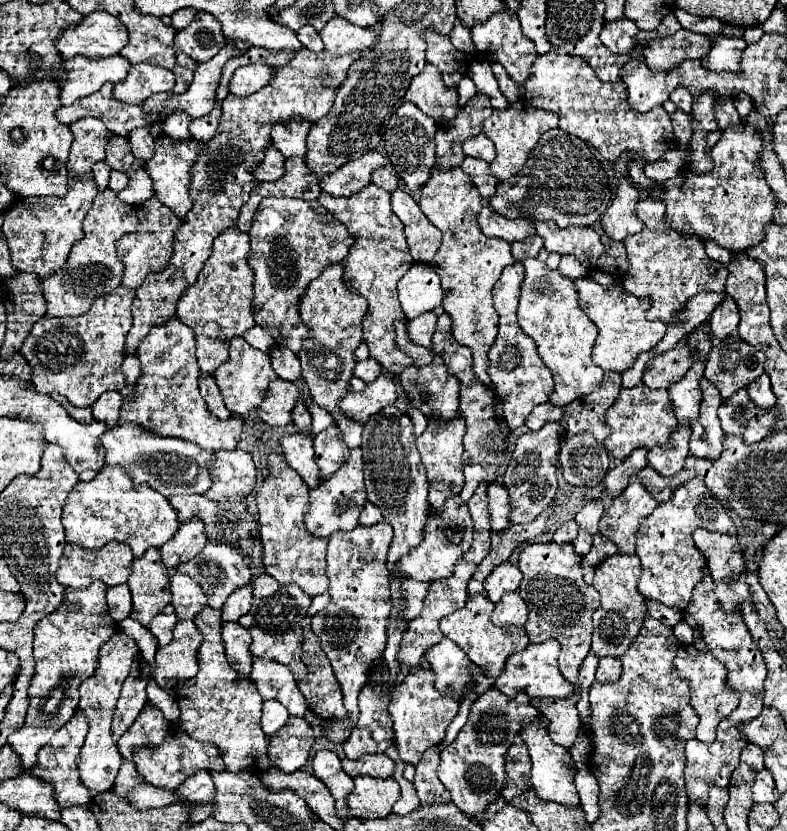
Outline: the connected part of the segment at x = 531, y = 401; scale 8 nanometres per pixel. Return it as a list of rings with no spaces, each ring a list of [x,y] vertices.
[[[515,262],[507,268],[503,268],[499,280],[493,286],[493,302],[495,310],[499,314],[499,334],[489,350],[489,378],[491,386],[495,388],[495,394],[503,402],[503,418],[511,430],[517,430],[525,424],[525,418],[531,414],[531,410],[537,404],[543,404],[549,400],[549,394],[553,390],[553,378],[547,366],[541,362],[535,342],[519,328],[517,322],[517,302],[521,296],[521,282],[525,268],[521,262]]]

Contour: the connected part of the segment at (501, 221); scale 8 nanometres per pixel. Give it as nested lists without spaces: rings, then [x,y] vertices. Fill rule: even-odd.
[[[483,206],[477,220],[479,220],[479,228],[481,228],[481,232],[485,236],[501,238],[501,240],[505,240],[509,244],[519,242],[519,240],[523,240],[523,238],[527,238],[527,236],[531,236],[535,232],[533,222],[529,222],[525,218],[509,220],[509,218],[497,216],[489,206]]]

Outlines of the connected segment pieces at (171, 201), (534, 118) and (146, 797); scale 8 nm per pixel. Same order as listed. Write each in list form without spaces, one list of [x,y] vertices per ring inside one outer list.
[[[163,134],[161,138],[155,140],[155,154],[151,156],[151,160],[145,162],[145,172],[153,180],[155,198],[161,204],[169,206],[175,212],[175,216],[181,220],[193,206],[193,202],[189,198],[189,184],[191,184],[191,168],[193,168],[197,156],[199,156],[199,142],[195,138],[189,138],[185,142],[175,142],[175,140],[171,140],[171,136]]]
[[[523,102],[509,104],[505,110],[493,110],[493,114],[483,122],[483,134],[489,136],[495,144],[495,148],[497,148],[497,158],[491,164],[491,170],[493,170],[495,178],[497,180],[509,180],[511,176],[517,176],[519,170],[523,168],[531,148],[541,138],[541,134],[551,130],[551,128],[557,128],[557,124],[559,124],[557,114],[537,110],[537,108],[527,106]]]
[[[125,760],[121,762],[119,774],[115,778],[113,784],[113,792],[119,798],[127,798],[129,804],[135,810],[143,810],[143,808],[163,808],[163,806],[171,806],[171,804],[179,804],[181,798],[177,796],[175,790],[165,790],[165,788],[155,788],[149,782],[145,782],[137,770],[135,764]]]

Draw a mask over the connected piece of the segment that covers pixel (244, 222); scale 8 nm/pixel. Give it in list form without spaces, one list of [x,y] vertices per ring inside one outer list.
[[[289,158],[285,162],[285,174],[277,182],[267,182],[259,184],[253,192],[249,202],[241,208],[239,216],[239,230],[249,232],[255,208],[261,198],[265,196],[287,196],[287,198],[303,198],[303,200],[313,200],[321,194],[319,188],[319,178],[307,168],[305,158]]]

